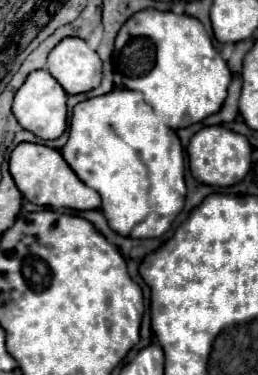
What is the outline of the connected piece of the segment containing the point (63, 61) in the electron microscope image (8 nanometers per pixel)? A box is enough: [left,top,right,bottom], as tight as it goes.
[48,37,102,95]

